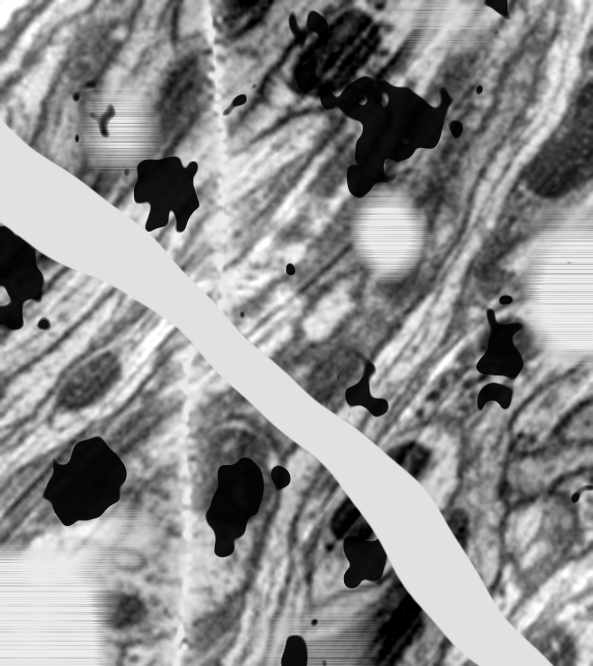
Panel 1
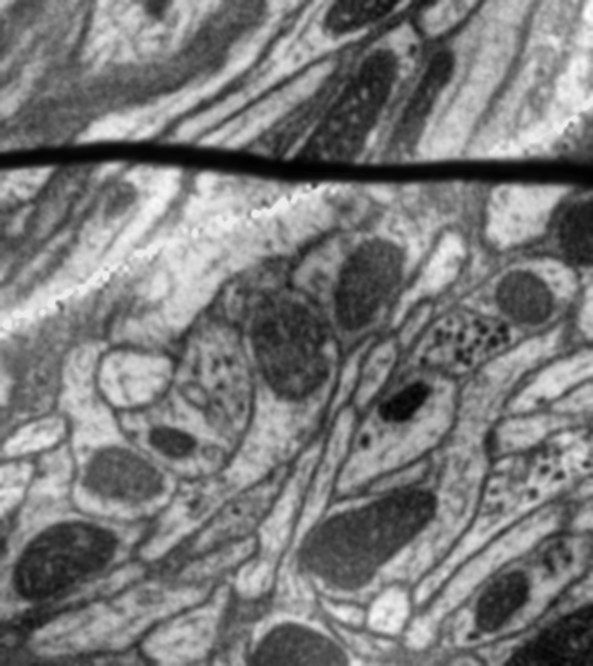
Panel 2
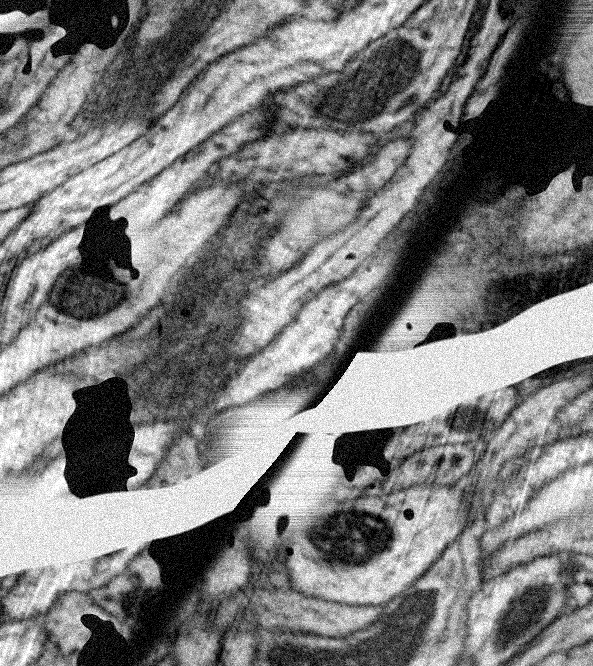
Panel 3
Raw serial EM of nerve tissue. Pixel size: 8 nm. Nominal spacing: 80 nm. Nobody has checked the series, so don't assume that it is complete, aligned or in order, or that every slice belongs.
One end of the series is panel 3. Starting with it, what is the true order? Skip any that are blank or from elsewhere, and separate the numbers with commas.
3, 1, 2

